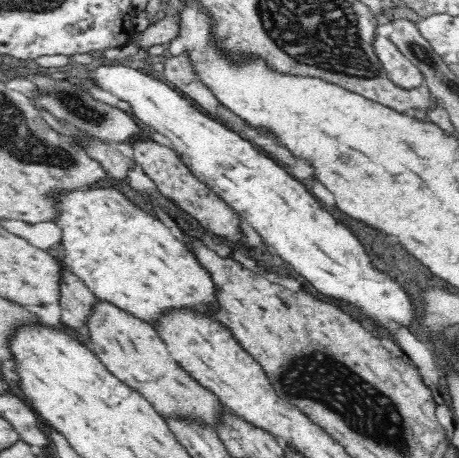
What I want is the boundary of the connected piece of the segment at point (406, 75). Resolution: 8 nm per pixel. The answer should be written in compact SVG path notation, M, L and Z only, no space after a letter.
M376 34L373 46L388 78L395 85L403 89L413 89L424 84L422 71L414 63L409 62L390 39Z

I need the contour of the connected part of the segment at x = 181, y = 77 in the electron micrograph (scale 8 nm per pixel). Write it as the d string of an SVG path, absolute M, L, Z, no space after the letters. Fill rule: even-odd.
M184 50L178 56L163 60L163 63L165 64L163 73L166 80L172 86L175 86L176 89L181 90L182 94L190 96L197 106L202 106L206 112L209 112L212 116L216 116L221 121L224 120L230 126L236 126L236 128L246 126L248 130L254 130L262 138L272 138L274 140L274 136L270 134L270 130L266 130L266 128L254 128L246 120L242 120L236 114L232 114L232 110L228 110L226 106L222 106L222 102L216 98L212 88L206 86L204 81L200 80L200 76L198 76L198 72L194 68L194 62L192 62L188 50Z

